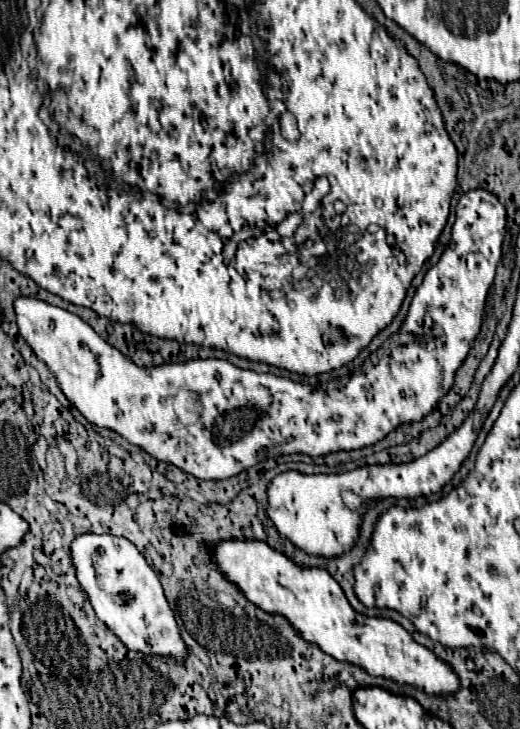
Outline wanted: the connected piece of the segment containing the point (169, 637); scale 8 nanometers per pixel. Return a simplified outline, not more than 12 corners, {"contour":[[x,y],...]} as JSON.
{"contour":[[83,534],[71,554],[99,620],[129,650],[185,660],[135,544]]}

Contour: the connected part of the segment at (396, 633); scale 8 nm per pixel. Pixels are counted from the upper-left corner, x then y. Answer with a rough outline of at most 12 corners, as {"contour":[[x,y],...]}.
{"contour":[[259,540],[213,560],[265,612],[371,676],[459,690],[401,624],[355,612],[327,570]]}

